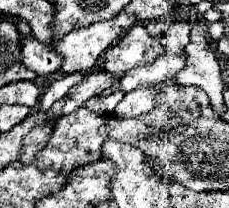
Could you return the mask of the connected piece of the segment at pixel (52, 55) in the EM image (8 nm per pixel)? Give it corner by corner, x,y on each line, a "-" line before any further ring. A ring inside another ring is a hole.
23,36
23,66
37,72
39,76
49,76
61,70
63,56
55,52
51,44
41,44
35,38

